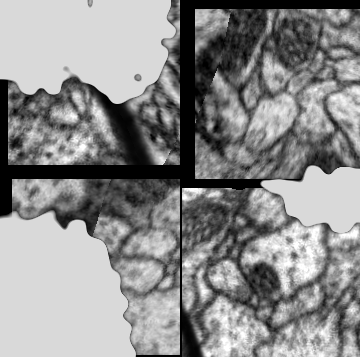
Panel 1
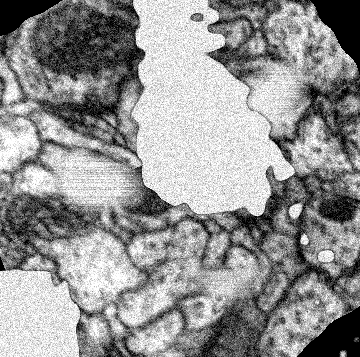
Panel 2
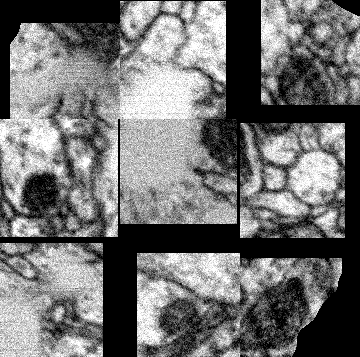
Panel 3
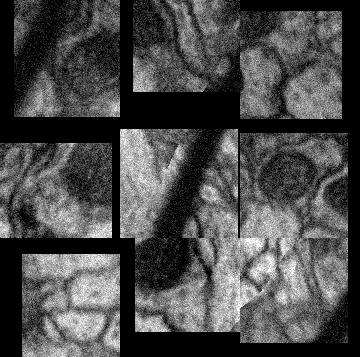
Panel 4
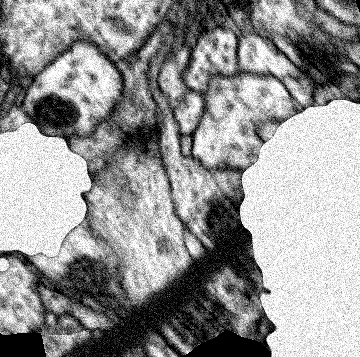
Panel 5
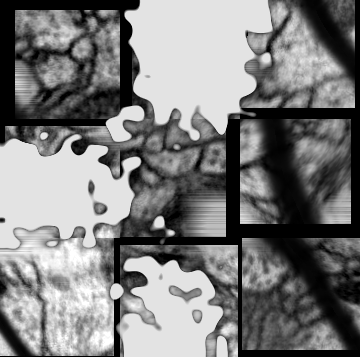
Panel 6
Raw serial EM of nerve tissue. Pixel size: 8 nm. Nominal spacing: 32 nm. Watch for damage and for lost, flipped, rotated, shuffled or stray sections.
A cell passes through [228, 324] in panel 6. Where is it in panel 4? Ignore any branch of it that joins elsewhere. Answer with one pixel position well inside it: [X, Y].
[208, 192]

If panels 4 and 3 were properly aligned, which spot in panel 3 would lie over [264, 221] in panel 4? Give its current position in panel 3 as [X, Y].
[273, 35]

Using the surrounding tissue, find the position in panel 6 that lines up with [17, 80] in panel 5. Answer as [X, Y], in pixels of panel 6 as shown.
[40, 114]

